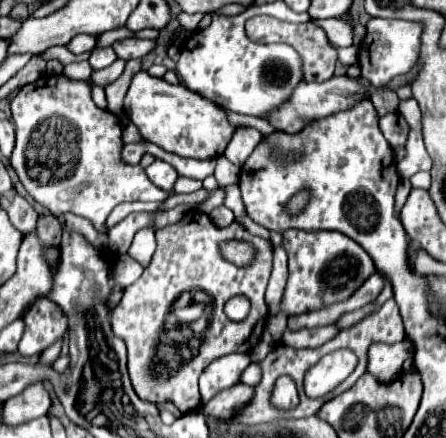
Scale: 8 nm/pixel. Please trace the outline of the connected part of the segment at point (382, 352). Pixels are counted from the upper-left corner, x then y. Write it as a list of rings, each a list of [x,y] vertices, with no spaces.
[[[408,338],[396,344],[372,344],[368,352],[368,372],[382,382],[396,380],[410,352],[412,352],[412,346]]]

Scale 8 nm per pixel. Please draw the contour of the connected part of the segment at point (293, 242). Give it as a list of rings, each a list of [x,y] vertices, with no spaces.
[[[288,230],[284,232],[284,250],[288,252],[290,278],[284,292],[282,312],[288,312],[290,316],[312,312],[314,308],[324,308],[350,298],[350,294],[354,294],[362,282],[376,272],[366,250],[338,232]]]

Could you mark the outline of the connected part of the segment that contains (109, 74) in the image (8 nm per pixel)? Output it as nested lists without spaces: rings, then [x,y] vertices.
[[[116,60],[110,68],[102,68],[102,70],[98,70],[98,72],[92,72],[90,80],[94,80],[94,84],[98,84],[98,86],[104,88],[104,86],[112,84],[112,82],[124,72],[124,66],[126,66],[124,60]]]

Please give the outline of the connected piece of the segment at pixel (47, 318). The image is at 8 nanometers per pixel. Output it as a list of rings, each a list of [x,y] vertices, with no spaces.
[[[36,300],[32,305],[32,312],[24,320],[24,334],[18,344],[18,352],[22,356],[42,354],[52,342],[56,342],[56,334],[64,334],[66,314],[58,304],[50,300]]]

